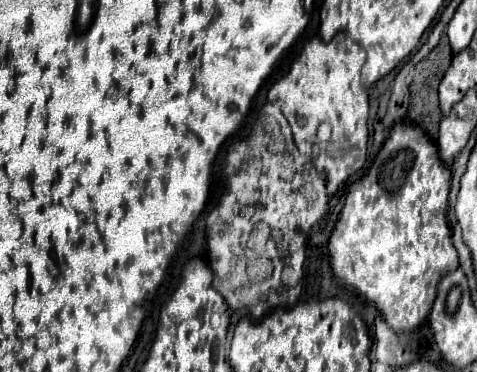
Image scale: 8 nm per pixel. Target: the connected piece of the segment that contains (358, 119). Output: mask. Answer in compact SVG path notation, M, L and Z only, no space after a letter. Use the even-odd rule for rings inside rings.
M342 32L328 44L314 38L304 46L288 76L274 82L268 90L268 102L282 102L284 106L284 116L290 122L298 150L312 162L316 172L326 176L328 194L334 194L338 186L366 162L368 92L360 82L364 62L364 48ZM324 124L330 124L326 136L320 134Z

